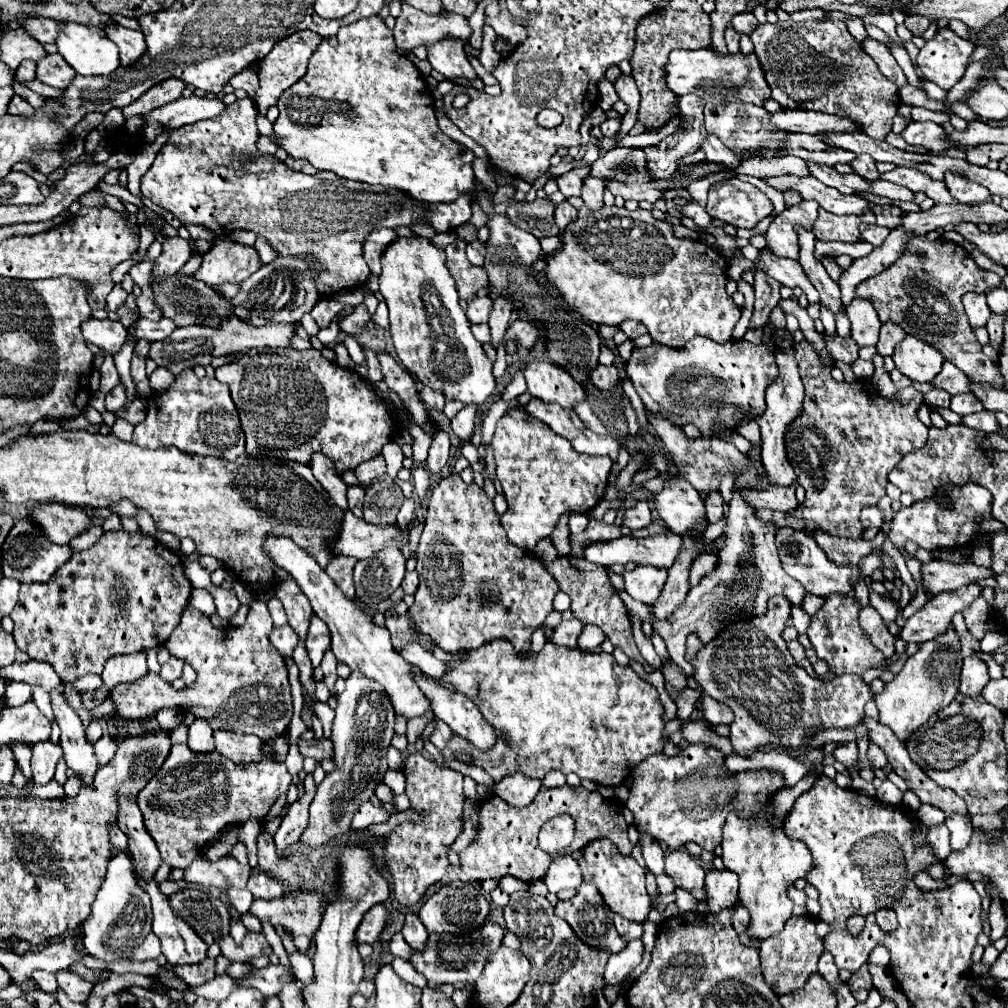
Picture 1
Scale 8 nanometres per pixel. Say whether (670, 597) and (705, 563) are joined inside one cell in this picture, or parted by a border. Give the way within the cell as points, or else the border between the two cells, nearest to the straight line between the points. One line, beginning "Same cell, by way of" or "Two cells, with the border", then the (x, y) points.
Two cells, with the border (690, 588), (689, 570), (691, 569), (692, 561), (695, 561), (696, 557), (699, 557), (701, 554)

